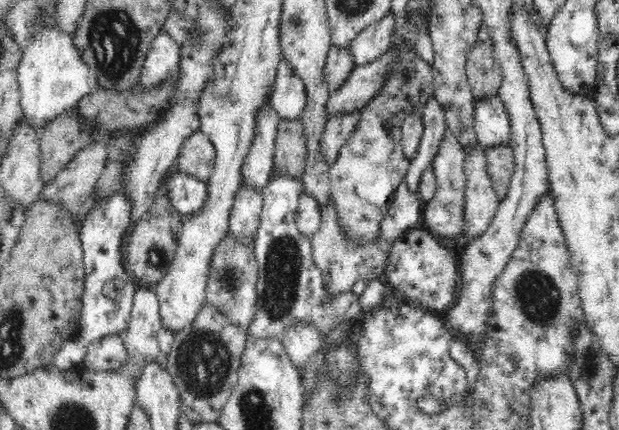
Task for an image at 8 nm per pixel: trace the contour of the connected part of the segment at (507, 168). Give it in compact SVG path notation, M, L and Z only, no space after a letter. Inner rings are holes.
M510 145L485 148L487 172L492 180L496 194L503 200L514 173L514 152Z

